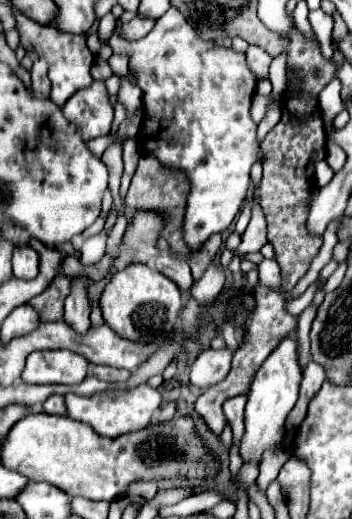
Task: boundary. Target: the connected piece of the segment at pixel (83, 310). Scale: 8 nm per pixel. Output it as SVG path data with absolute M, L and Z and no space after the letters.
M75 277L71 295L65 299L65 315L63 315L63 319L73 331L79 331L79 335L83 335L83 331L87 331L91 327L89 313L91 313L91 307L89 307L87 295L85 295L83 279Z

